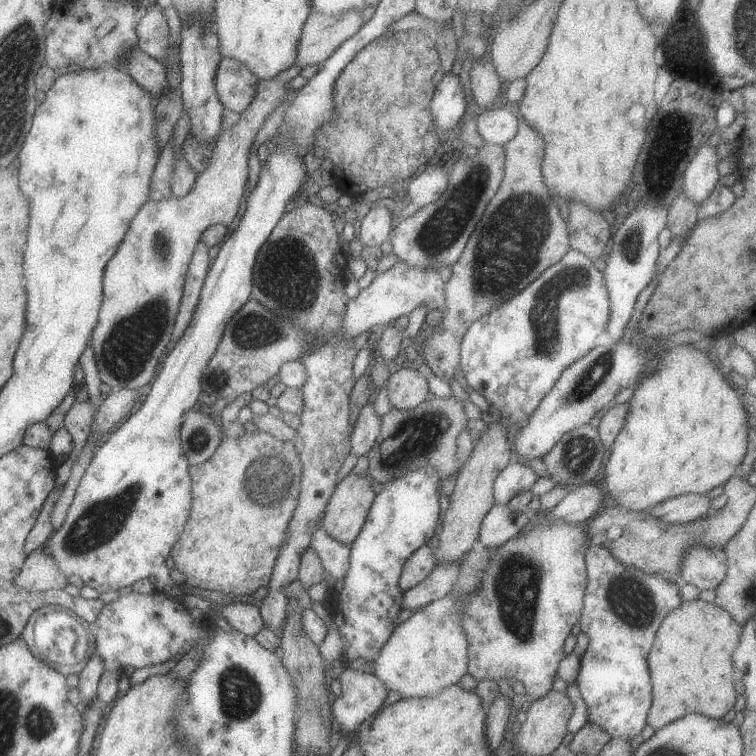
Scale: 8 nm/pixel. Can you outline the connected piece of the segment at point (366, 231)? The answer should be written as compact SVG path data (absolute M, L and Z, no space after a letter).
M374 207L360 222L359 240L364 246L380 246L389 240L392 230L393 213L386 207Z

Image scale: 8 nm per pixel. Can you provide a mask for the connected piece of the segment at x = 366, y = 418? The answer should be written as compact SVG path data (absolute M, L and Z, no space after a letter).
M366 403L356 419L351 438L351 454L359 458L372 448L380 432L381 416L372 403Z

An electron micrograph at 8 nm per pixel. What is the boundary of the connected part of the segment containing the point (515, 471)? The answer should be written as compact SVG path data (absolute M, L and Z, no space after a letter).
M516 460L512 461L496 477L493 486L495 504L505 505L516 494L530 491L532 484L537 481L537 478L538 476L536 476L531 467Z

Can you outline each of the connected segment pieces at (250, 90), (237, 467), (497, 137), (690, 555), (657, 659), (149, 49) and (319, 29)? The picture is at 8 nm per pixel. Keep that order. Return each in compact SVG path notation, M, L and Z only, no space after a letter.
M224 57L218 65L215 81L224 108L241 114L251 105L259 80L239 60Z
M257 430L242 436L223 435L216 452L202 464L189 465L191 476L191 511L188 522L169 556L184 574L185 583L196 588L233 594L251 599L261 586L269 585L271 574L285 541L289 524L301 491L301 458L293 441L279 441Z
M506 108L488 110L476 118L479 135L486 143L505 145L516 133L519 118Z
M696 543L684 549L683 554L682 583L693 584L702 591L720 586L727 573L727 556L722 547Z
M697 599L684 601L678 608L671 610L658 629L656 642L648 655L648 666L653 684L653 701L648 712L647 723L655 730L678 720L688 713L710 712L710 718L722 718L736 704L734 690L734 666L730 654L740 640L742 628L733 616L716 603Z
M160 6L148 8L136 25L136 34L139 38L137 46L141 51L158 59L165 66L167 46L170 42L170 29L166 17Z
M344 11L339 15L310 13L302 27L295 63L303 69L325 61L363 24L362 12L358 11Z

